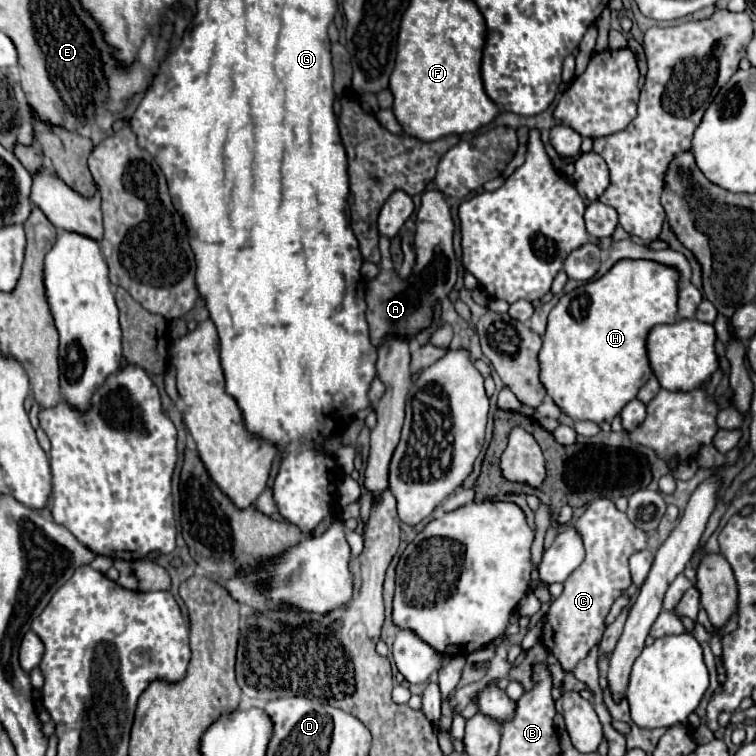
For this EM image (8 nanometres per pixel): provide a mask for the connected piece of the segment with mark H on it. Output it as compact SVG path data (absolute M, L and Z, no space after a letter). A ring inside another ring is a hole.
M619 261L601 279L565 293L549 313L543 347L539 351L539 379L555 405L573 421L611 423L635 399L639 387L653 375L645 353L645 339L653 325L673 323L677 315L677 271L655 261Z

